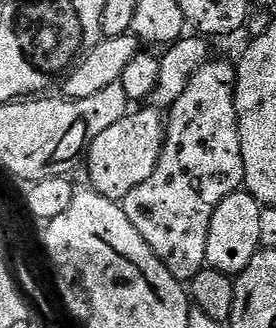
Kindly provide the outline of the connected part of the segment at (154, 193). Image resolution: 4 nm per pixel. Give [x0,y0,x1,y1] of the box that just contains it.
[122,59,243,283]

